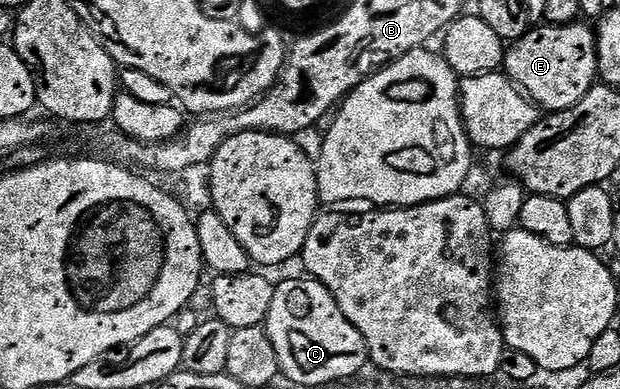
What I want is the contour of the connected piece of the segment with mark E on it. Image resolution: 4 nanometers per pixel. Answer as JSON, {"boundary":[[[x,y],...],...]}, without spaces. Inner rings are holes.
{"boundary":[[[584,22],[545,23],[543,26],[529,27],[525,35],[505,51],[503,71],[545,113],[570,110],[570,106],[588,97],[591,88],[597,87],[599,58],[596,33]]]}

